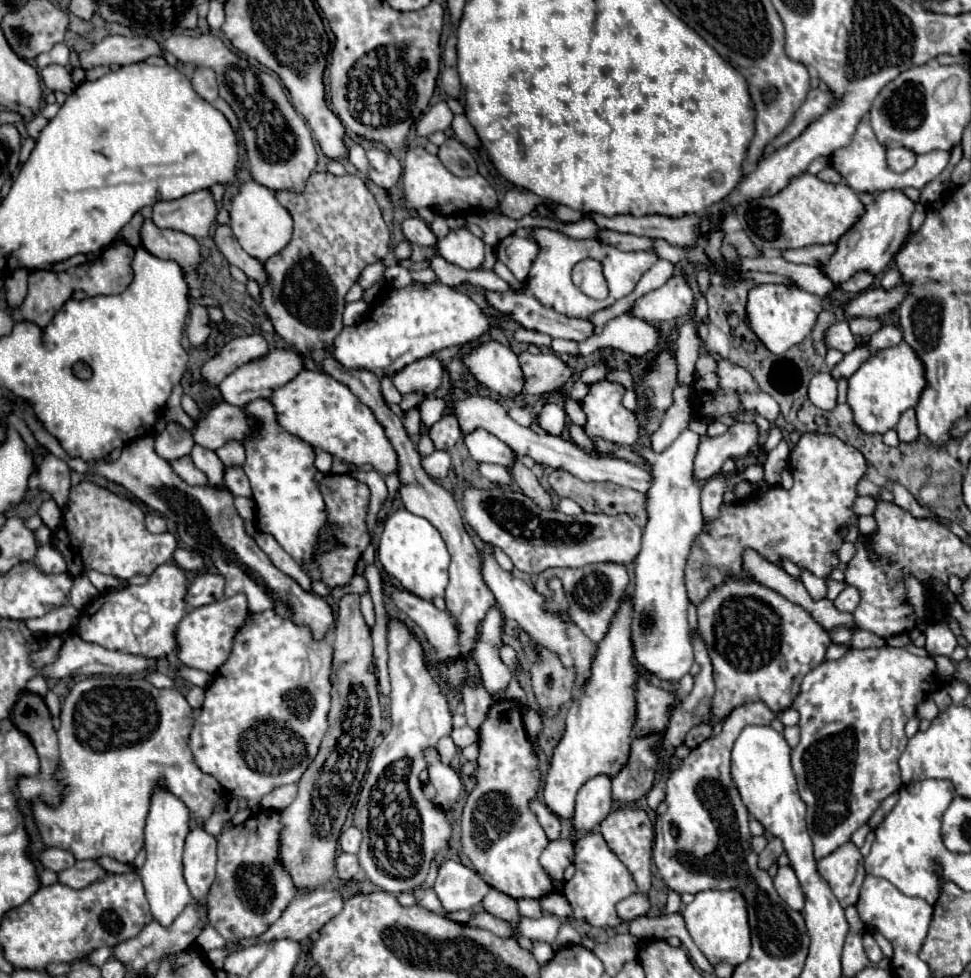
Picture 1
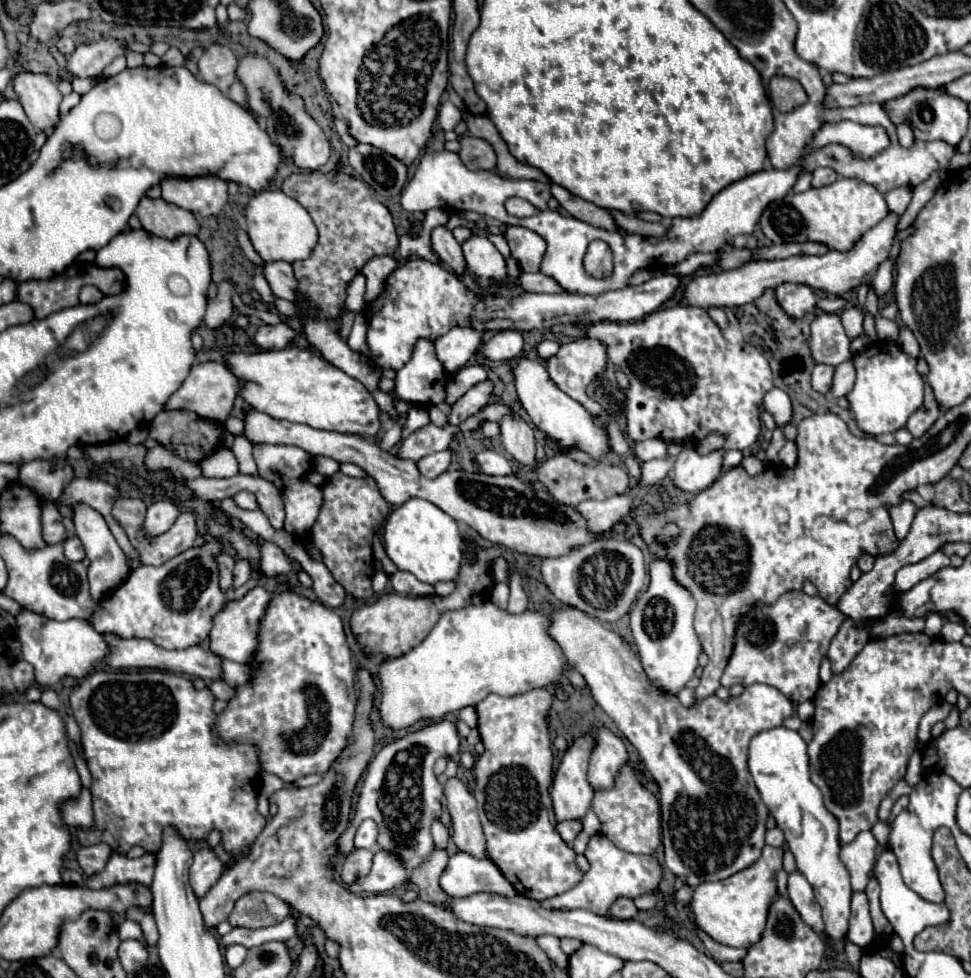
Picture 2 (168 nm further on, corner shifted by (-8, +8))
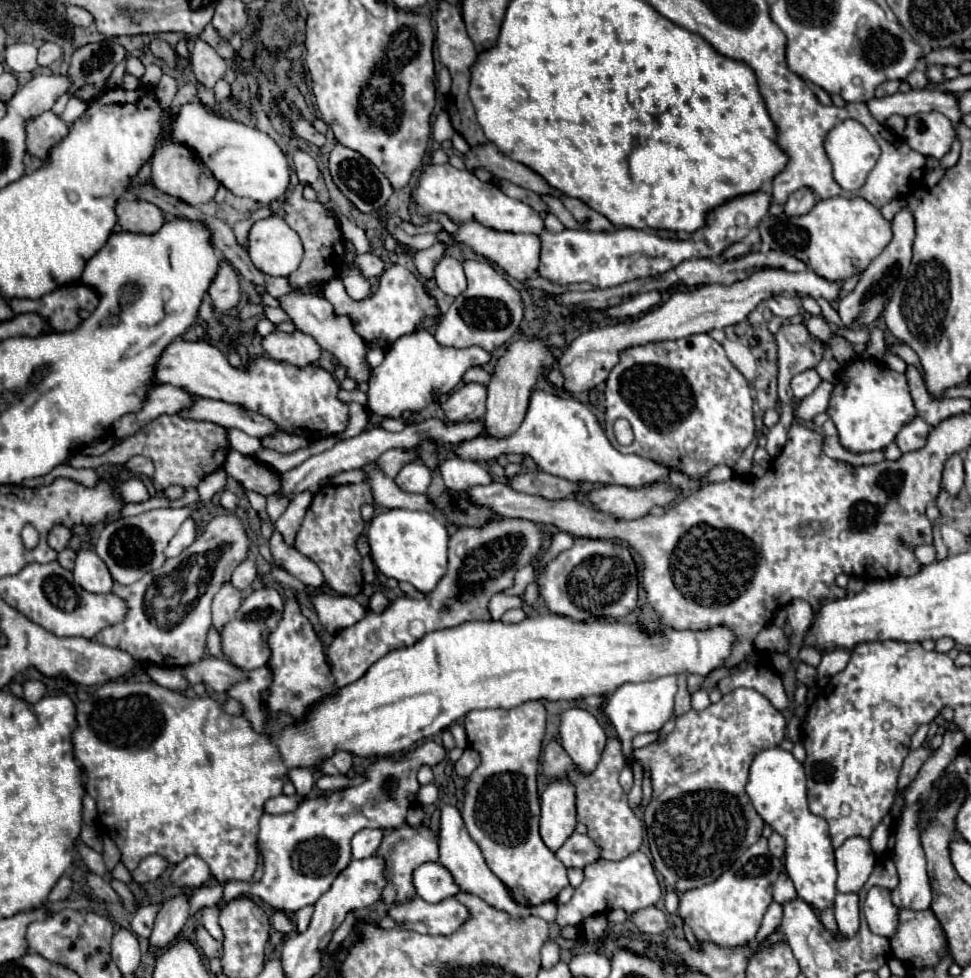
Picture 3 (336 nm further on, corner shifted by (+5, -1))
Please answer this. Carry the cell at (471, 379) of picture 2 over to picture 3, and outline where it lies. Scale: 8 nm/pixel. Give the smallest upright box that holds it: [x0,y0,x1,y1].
[462,368,490,386]

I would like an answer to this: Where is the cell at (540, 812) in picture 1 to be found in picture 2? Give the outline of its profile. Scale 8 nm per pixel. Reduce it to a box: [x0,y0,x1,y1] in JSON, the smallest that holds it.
[557,821,583,845]

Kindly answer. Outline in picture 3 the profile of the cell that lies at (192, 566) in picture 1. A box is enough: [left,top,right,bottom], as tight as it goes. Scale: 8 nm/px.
[212,584,242,630]

